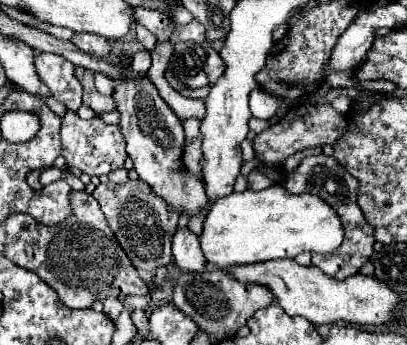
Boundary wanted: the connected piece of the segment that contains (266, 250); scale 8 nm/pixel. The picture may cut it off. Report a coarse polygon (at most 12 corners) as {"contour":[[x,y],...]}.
{"contour":[[266,190],[214,202],[206,260],[332,254],[342,220],[322,198]]}

